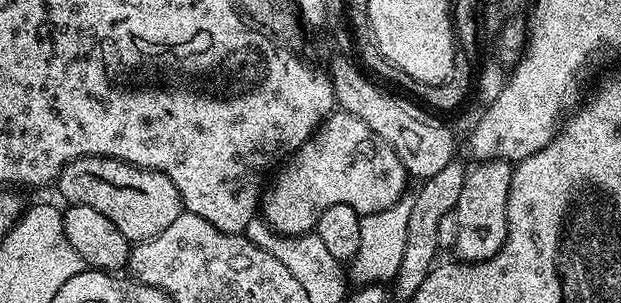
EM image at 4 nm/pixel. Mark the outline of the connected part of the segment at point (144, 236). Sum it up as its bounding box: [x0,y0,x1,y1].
[58,162,182,242]

